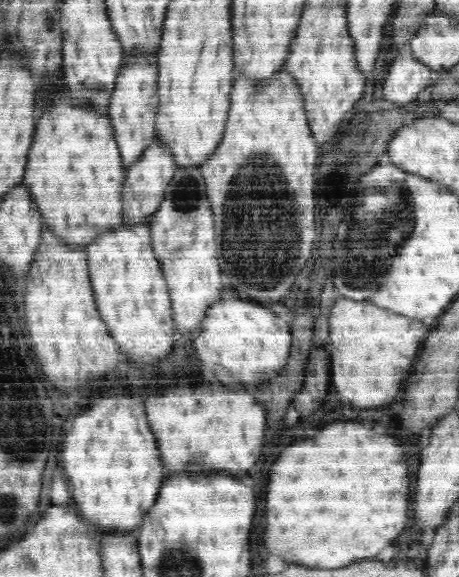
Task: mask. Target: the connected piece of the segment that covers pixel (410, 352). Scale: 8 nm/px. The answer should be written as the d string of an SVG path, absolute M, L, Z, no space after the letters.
M341 297L334 302L329 318L331 384L335 390L359 408L371 408L393 402L405 376L413 370L421 342L429 330L423 322L381 310L375 304L355 302Z

